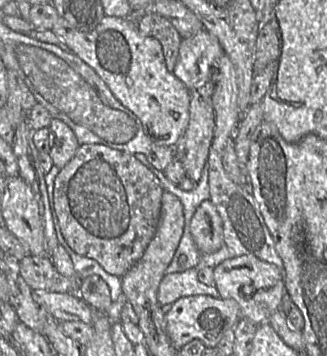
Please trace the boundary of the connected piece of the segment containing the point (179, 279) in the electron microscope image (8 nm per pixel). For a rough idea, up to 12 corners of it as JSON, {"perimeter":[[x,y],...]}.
{"perimeter":[[197,267],[165,273],[157,291],[160,307],[192,295],[218,297],[199,281]]}

